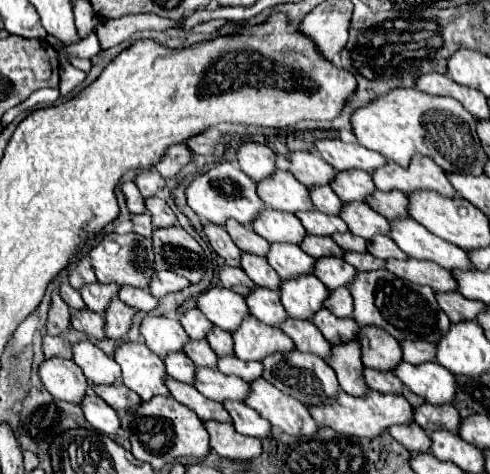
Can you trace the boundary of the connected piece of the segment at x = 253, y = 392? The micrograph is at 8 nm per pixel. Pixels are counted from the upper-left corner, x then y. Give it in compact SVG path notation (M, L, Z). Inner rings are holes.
M256 378L248 386L250 394L244 398L244 404L266 418L274 428L294 436L316 434L318 424L312 420L308 408L302 402L280 392L264 378Z

